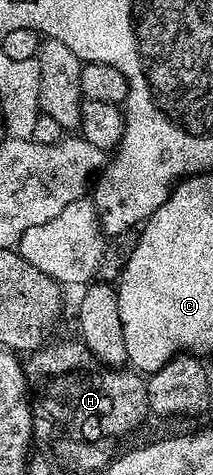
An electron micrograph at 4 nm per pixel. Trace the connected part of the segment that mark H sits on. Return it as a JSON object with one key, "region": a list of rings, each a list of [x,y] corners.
{"region":[[[75,338],[61,344],[50,344],[30,353],[25,360],[29,395],[40,417],[43,415],[47,420],[56,420],[61,427],[71,431],[68,433],[72,437],[95,442],[103,438],[99,436],[127,436],[130,432],[137,431],[146,422],[147,416],[152,415],[147,382],[138,371],[128,370],[126,367],[110,368]]]}

